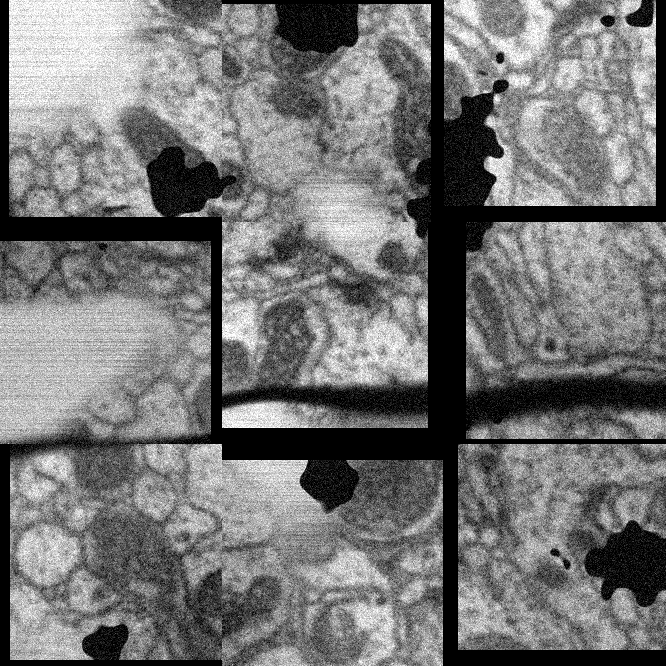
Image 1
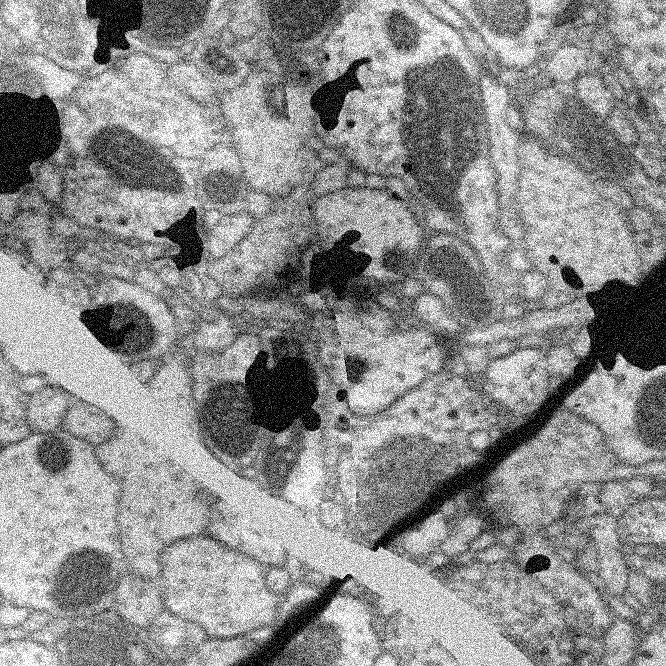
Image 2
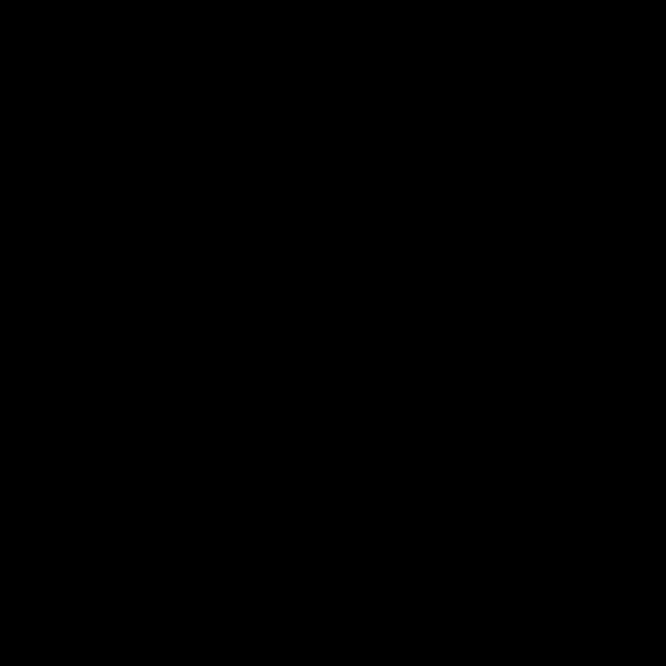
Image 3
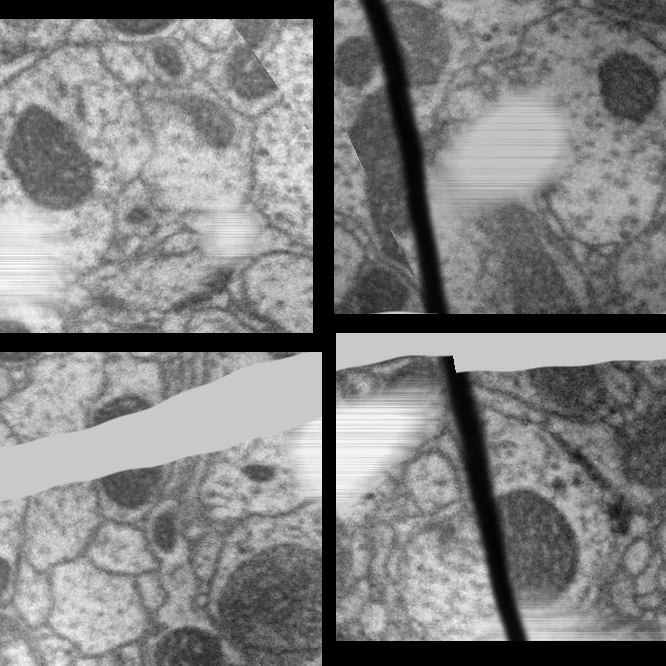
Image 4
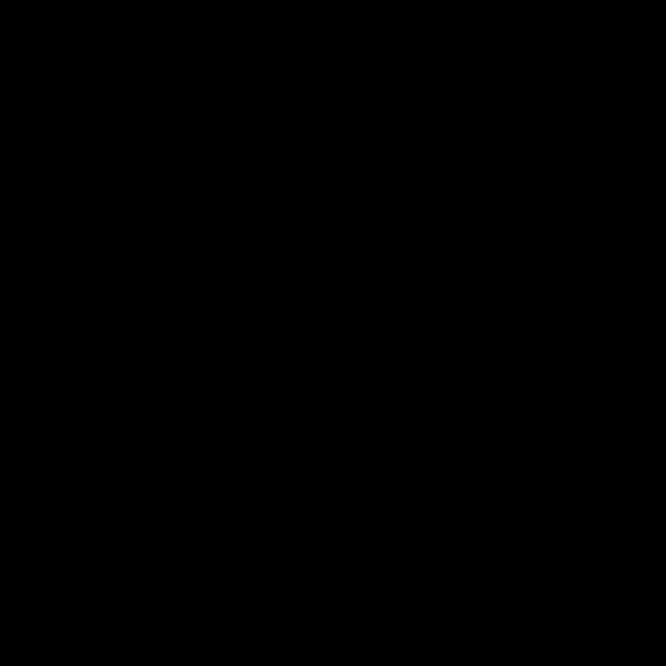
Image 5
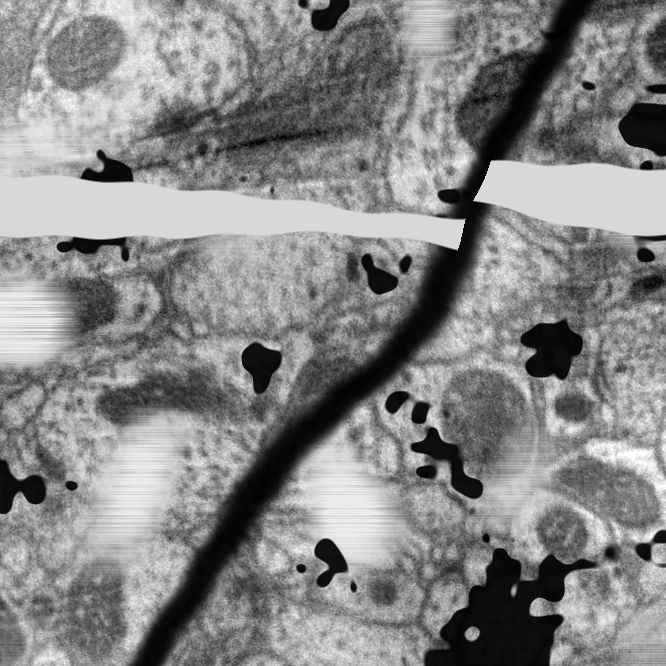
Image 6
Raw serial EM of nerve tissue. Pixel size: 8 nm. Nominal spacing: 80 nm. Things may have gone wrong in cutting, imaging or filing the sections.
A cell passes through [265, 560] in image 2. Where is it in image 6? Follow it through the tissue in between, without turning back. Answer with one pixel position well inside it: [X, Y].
[447, 603]

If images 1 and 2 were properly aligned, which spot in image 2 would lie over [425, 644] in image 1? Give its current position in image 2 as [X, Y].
[406, 653]

